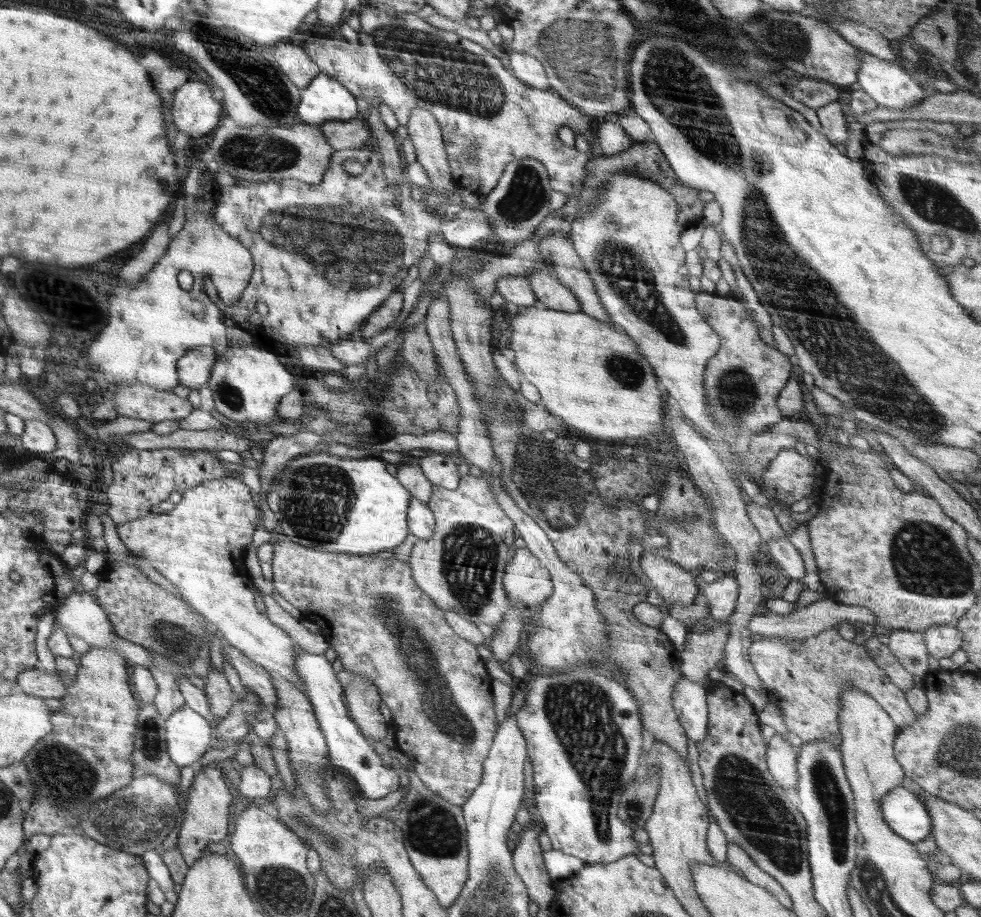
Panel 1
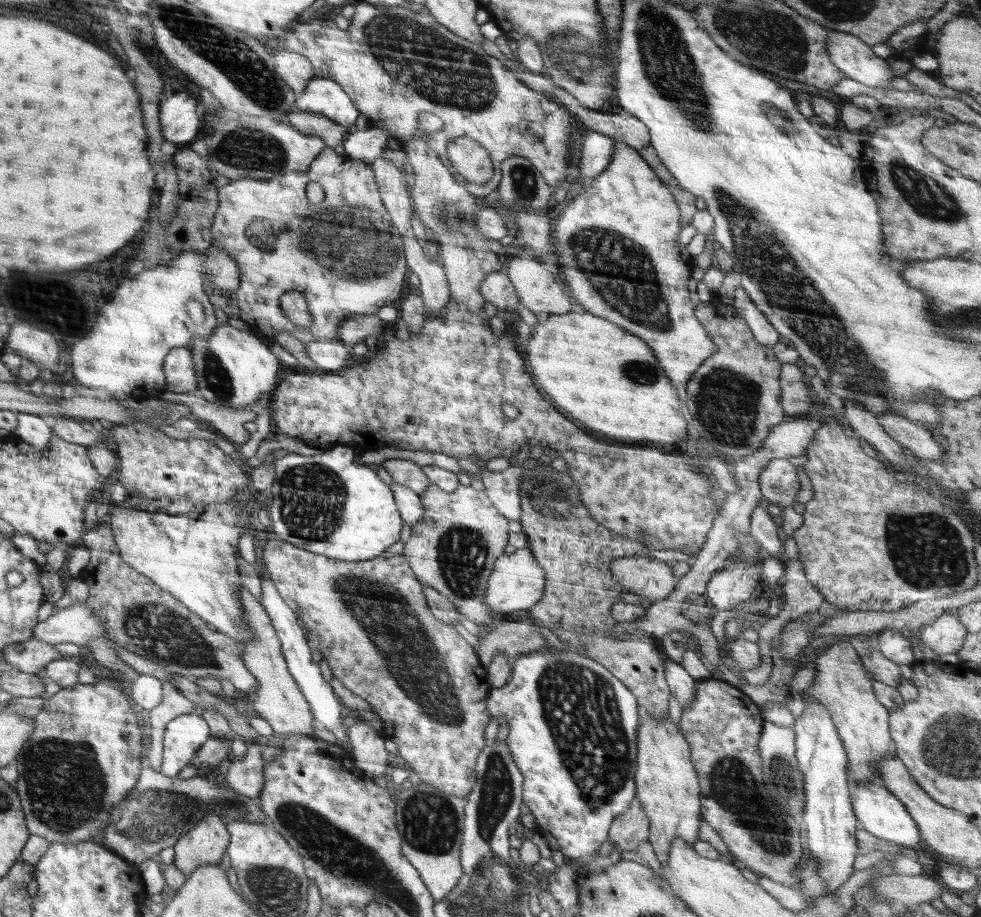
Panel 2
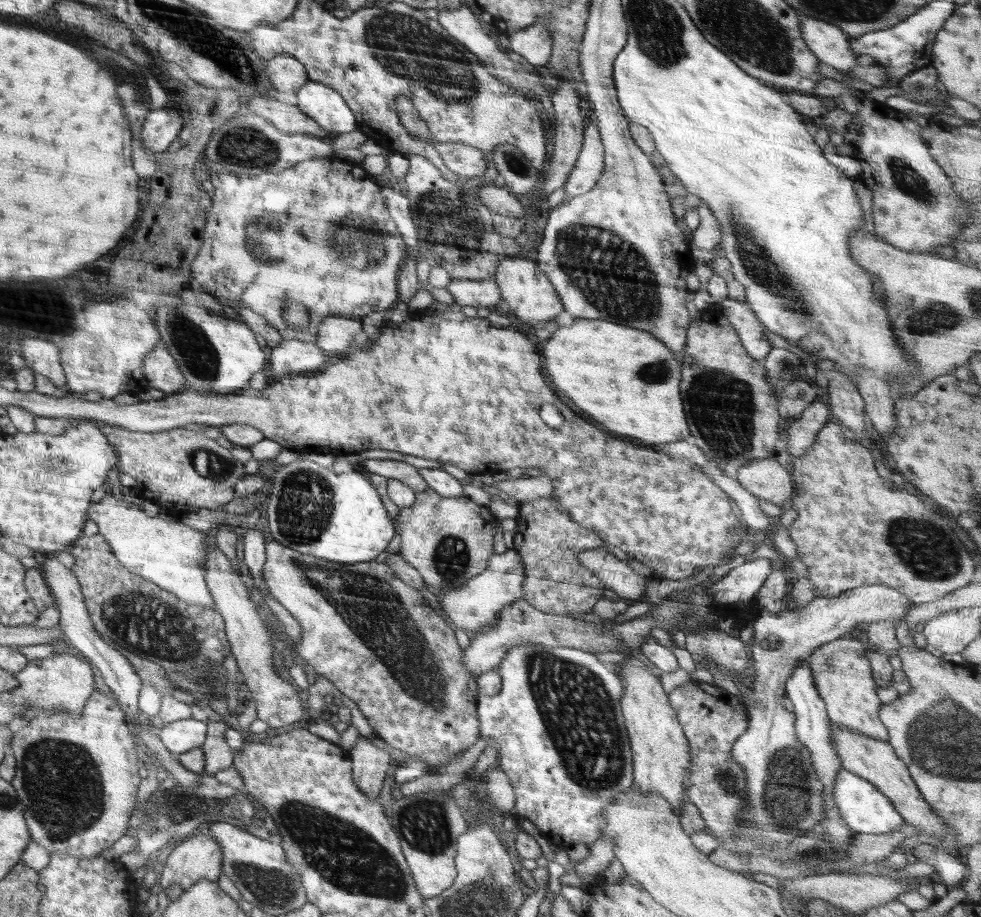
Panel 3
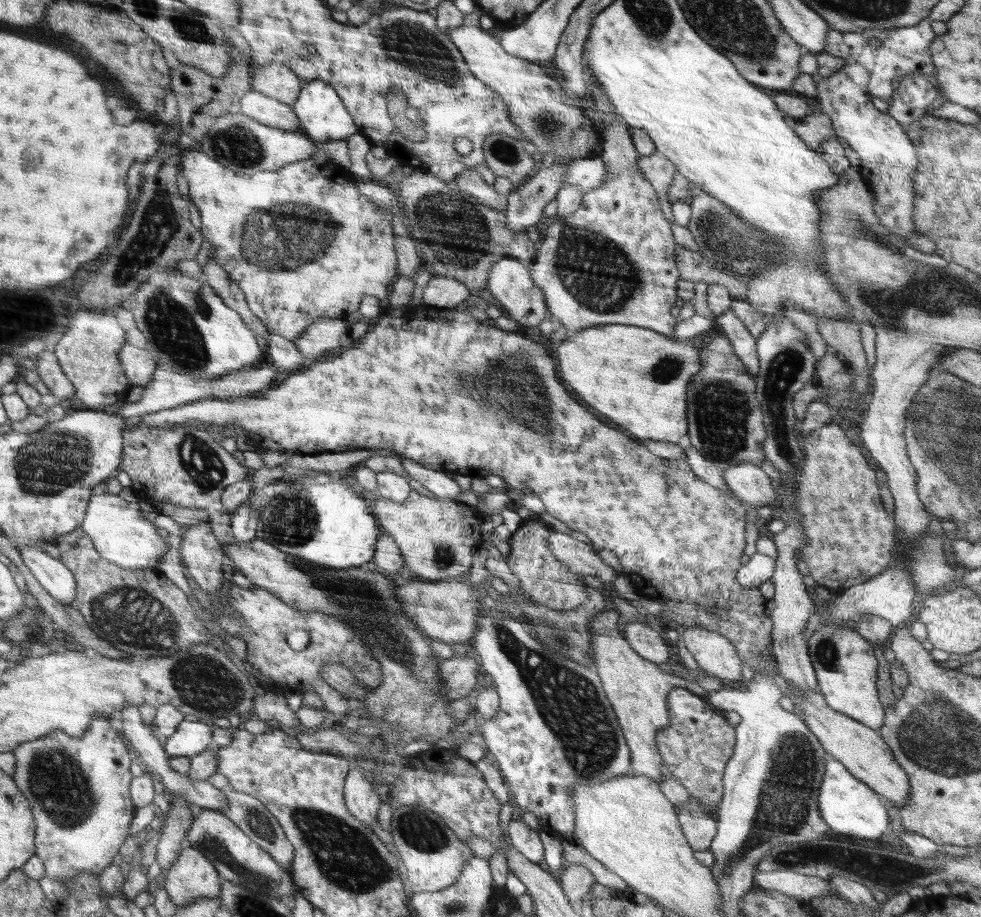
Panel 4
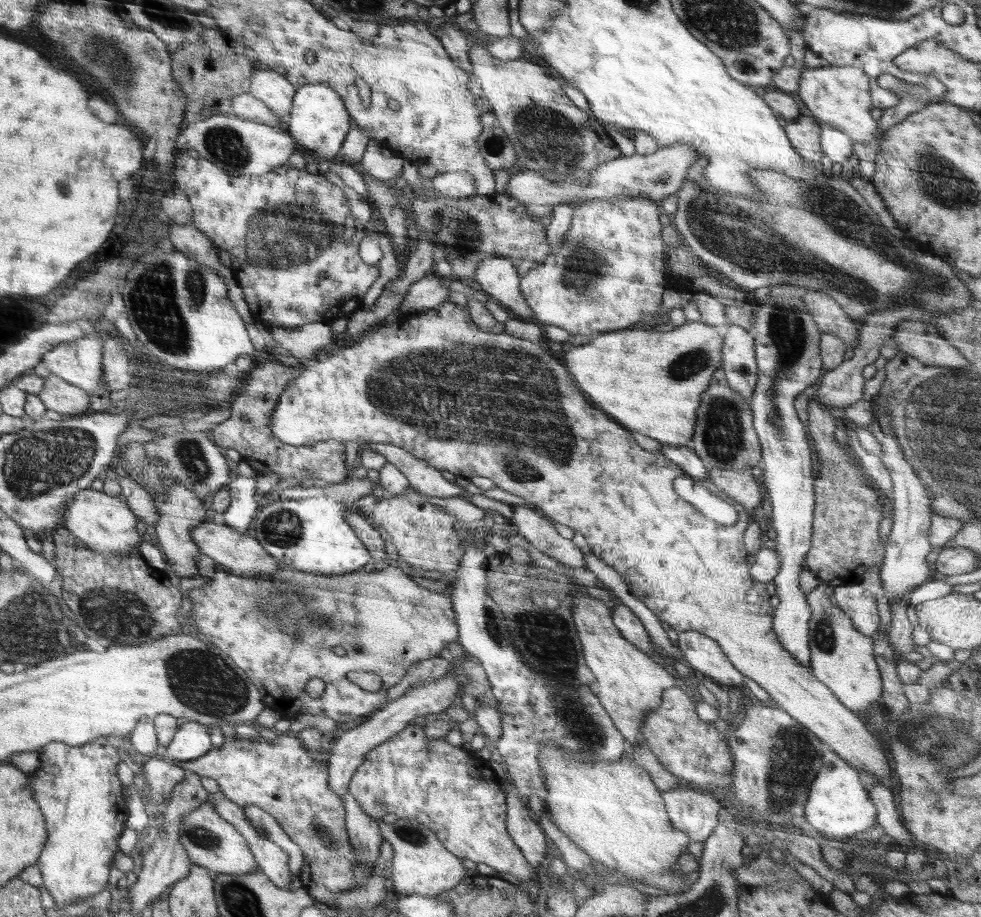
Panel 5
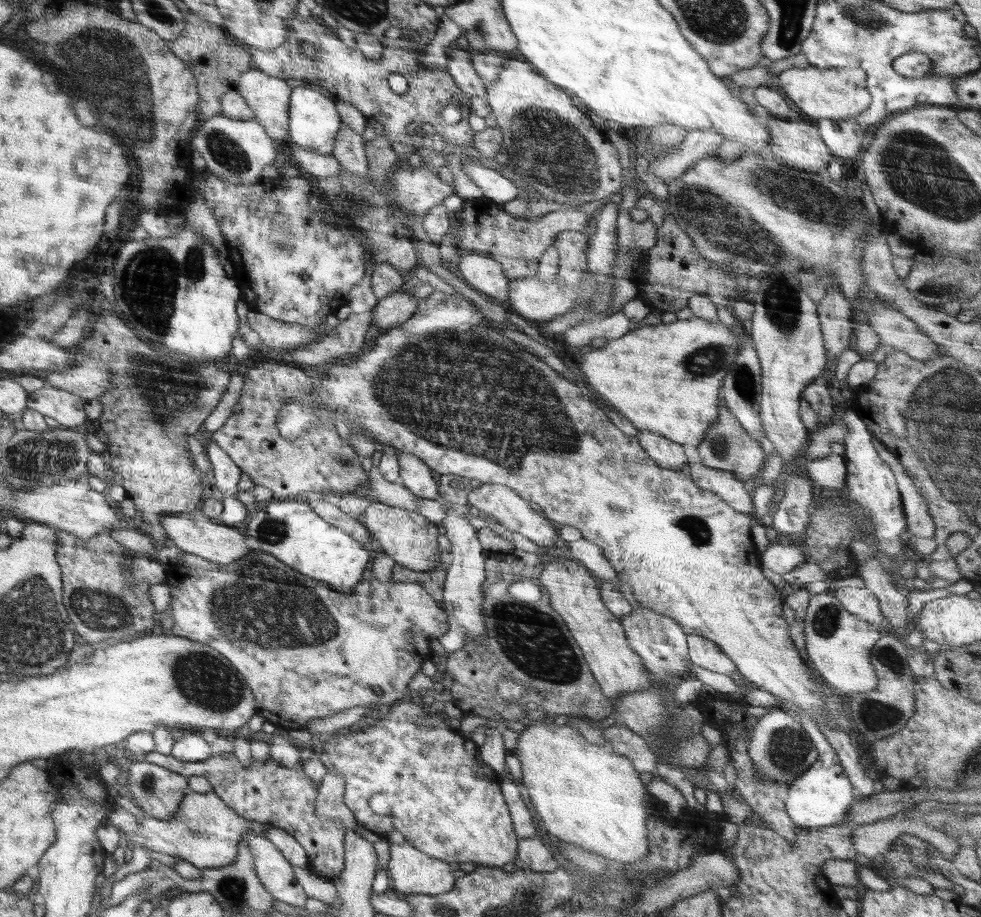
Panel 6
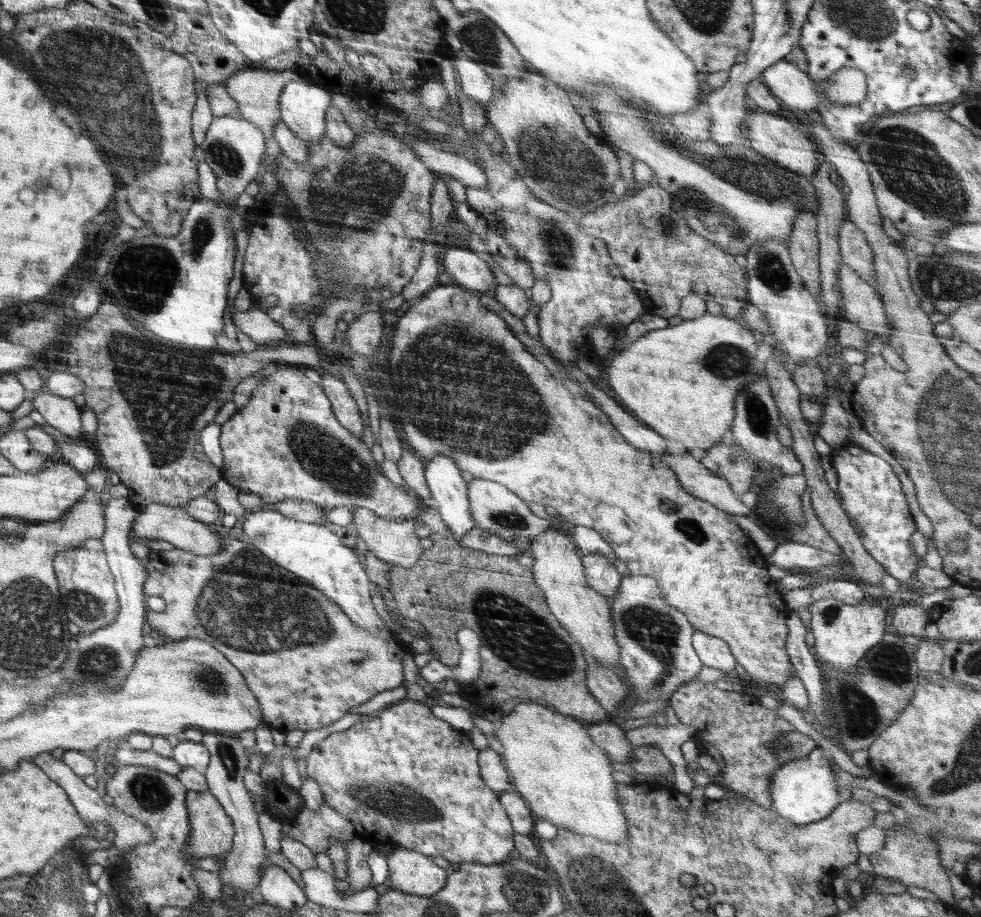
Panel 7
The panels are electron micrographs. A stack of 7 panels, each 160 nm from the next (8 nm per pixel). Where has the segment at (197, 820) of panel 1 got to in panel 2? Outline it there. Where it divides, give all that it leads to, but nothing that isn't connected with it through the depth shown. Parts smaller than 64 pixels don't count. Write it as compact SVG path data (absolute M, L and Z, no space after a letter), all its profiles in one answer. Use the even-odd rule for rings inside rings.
M211 814L176 842L173 865L189 876L199 866L219 865L218 860L222 858L226 846L229 846L228 832L222 824L222 818Z

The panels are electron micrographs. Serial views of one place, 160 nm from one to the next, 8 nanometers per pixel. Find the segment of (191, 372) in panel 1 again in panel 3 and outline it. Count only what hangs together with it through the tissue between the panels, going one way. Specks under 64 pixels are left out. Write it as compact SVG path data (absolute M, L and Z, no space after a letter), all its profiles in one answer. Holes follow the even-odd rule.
M156 346L154 350L152 349L144 355L143 360L143 378L147 379L150 387L162 390L162 392L166 392L169 395L174 394L175 391L183 388L185 378L183 377L180 368L178 368L178 363L176 363L176 360L168 354L168 351L165 348L162 348L162 346Z

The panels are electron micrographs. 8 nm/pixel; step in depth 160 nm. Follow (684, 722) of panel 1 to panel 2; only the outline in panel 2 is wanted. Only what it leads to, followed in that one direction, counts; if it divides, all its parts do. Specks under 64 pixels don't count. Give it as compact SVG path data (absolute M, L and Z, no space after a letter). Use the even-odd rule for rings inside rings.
M666 657L665 681L668 683L671 692L674 693L677 701L681 704L682 712L686 708L690 708L690 704L696 698L695 686L698 680L690 676L680 663L673 661L670 657Z

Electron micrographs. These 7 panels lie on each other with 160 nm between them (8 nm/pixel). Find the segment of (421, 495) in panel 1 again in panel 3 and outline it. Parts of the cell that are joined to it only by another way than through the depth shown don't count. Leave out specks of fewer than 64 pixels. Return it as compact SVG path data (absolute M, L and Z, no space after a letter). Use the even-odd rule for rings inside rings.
M367 459L362 462L361 469L365 472L380 474L387 479L399 480L415 493L424 492L429 487L419 475L419 471L403 461Z

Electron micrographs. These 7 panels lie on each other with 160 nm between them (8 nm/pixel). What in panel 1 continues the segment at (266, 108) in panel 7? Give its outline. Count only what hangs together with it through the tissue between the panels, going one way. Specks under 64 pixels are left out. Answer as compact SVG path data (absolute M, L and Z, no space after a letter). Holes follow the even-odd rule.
M282 44L276 48L276 62L287 78L302 90L309 86L322 72L302 47Z

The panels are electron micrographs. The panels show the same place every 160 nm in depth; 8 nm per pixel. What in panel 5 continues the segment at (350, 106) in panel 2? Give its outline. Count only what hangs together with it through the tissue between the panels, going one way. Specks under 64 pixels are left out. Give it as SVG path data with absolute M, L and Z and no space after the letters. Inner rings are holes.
M324 83L310 84L298 88L285 128L288 134L291 134L292 138L300 143L301 148L316 153L318 158L324 159L324 166L326 166L329 162L338 159L346 134L352 128L350 124L352 121L342 96Z

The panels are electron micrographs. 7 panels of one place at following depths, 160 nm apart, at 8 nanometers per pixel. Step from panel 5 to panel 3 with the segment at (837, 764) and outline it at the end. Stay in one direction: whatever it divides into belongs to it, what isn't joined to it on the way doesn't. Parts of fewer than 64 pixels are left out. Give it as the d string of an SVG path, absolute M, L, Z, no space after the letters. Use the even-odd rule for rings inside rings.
M840 767L833 786L833 804L843 822L855 833L879 835L896 830L905 820L896 812L892 801L886 798L871 782Z

